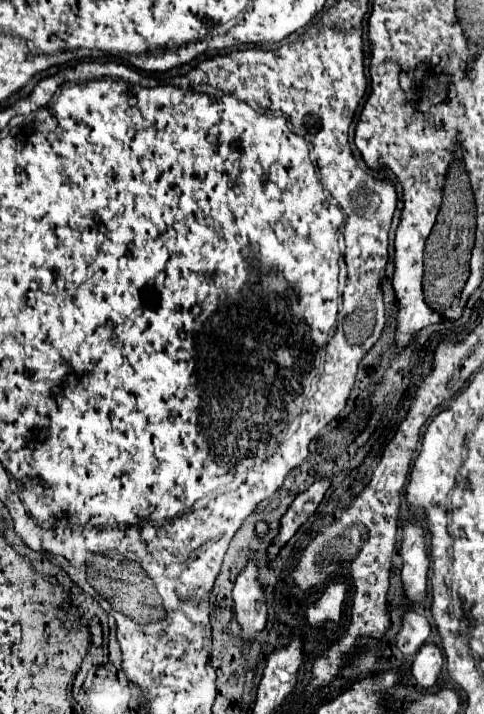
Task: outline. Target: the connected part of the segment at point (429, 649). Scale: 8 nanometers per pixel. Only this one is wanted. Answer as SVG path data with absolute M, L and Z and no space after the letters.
M425 644L421 650L415 654L415 662L411 666L413 678L421 688L431 688L437 682L437 676L441 674L443 666L443 652L437 644Z

